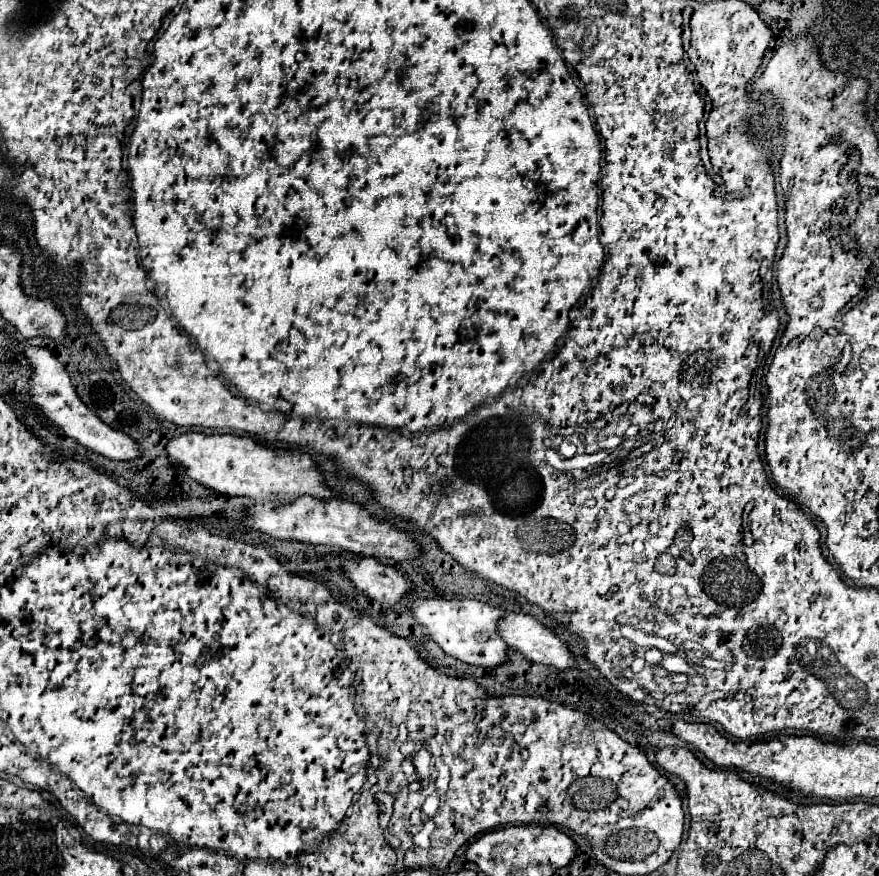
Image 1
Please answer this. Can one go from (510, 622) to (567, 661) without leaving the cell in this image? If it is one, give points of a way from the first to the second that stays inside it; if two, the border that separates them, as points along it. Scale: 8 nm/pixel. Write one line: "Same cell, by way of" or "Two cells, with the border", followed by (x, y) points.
Same cell, by way of (540, 641)

